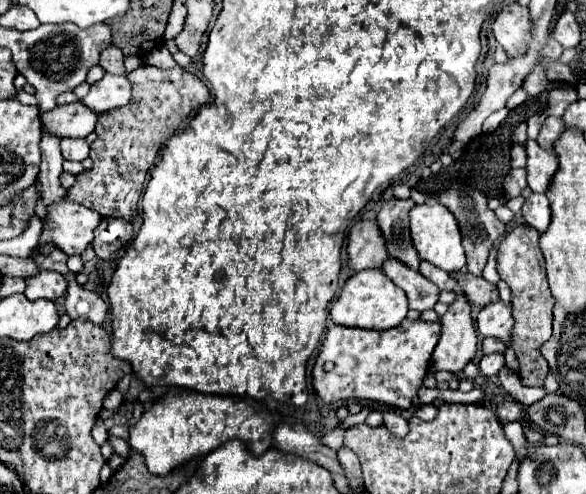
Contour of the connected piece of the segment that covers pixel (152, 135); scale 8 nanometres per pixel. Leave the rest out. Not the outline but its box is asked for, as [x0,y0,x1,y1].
[67,65,211,221]

